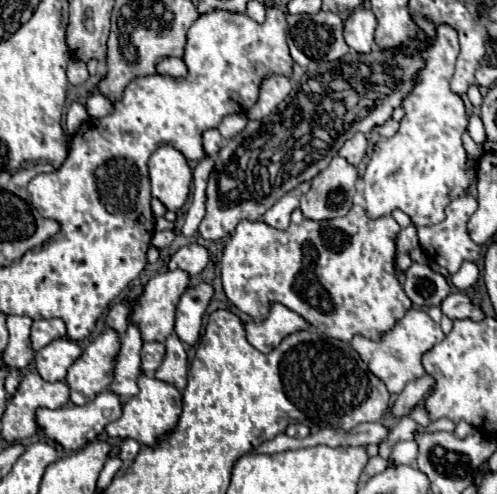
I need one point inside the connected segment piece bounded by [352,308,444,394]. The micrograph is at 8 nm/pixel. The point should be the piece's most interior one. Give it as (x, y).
(395, 359)

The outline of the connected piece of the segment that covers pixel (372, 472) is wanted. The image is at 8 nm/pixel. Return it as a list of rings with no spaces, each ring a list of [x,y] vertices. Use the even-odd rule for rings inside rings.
[[[374,456],[374,458],[370,458],[370,460],[368,460],[368,464],[366,464],[366,468],[364,468],[364,474],[368,474],[368,478],[372,478],[372,476],[376,476],[376,474],[384,472],[384,470],[386,470],[386,466],[388,466],[388,462],[386,462],[384,458]]]

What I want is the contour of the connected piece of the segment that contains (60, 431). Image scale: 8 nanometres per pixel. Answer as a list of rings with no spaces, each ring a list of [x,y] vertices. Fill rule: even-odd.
[[[102,392],[92,402],[84,404],[84,406],[66,404],[66,406],[56,408],[56,410],[38,408],[36,410],[36,422],[38,422],[38,428],[44,432],[44,436],[48,440],[52,440],[54,444],[60,444],[64,450],[80,450],[82,446],[86,446],[88,442],[96,440],[102,434],[106,422],[110,424],[112,420],[118,420],[120,412],[122,412],[120,398],[112,392]]]

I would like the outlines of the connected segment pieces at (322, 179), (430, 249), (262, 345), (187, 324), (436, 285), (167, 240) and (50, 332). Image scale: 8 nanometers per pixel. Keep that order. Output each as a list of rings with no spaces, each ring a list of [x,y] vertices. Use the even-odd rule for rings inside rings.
[[[334,156],[314,180],[312,188],[302,196],[302,214],[310,220],[330,220],[346,216],[356,194],[358,170],[342,156]]]
[[[464,194],[456,200],[452,200],[452,204],[448,204],[446,208],[446,218],[444,222],[440,224],[434,224],[434,226],[420,226],[418,228],[418,240],[420,240],[420,246],[426,250],[428,258],[436,264],[440,264],[442,268],[446,268],[450,274],[458,272],[460,264],[464,260],[472,260],[476,262],[478,256],[480,256],[480,246],[474,244],[466,232],[466,222],[468,218],[472,216],[472,212],[478,208],[478,202],[470,196],[470,194]]]
[[[272,304],[270,314],[264,322],[246,324],[248,342],[264,354],[276,348],[284,340],[284,336],[290,336],[292,332],[300,332],[304,328],[310,328],[310,324],[300,314],[282,304]]]
[[[208,282],[188,286],[180,296],[176,308],[176,334],[186,344],[196,344],[202,330],[202,316],[214,296],[214,288]]]
[[[412,262],[412,266],[406,270],[404,292],[414,306],[430,308],[440,306],[440,302],[450,294],[450,284],[440,272],[434,272],[430,266]]]
[[[175,230],[155,231],[154,236],[152,237],[152,245],[157,249],[167,248],[172,244],[175,236]]]
[[[60,318],[34,320],[30,330],[30,344],[34,352],[38,352],[40,348],[44,348],[48,342],[56,338],[66,338],[66,324]]]

